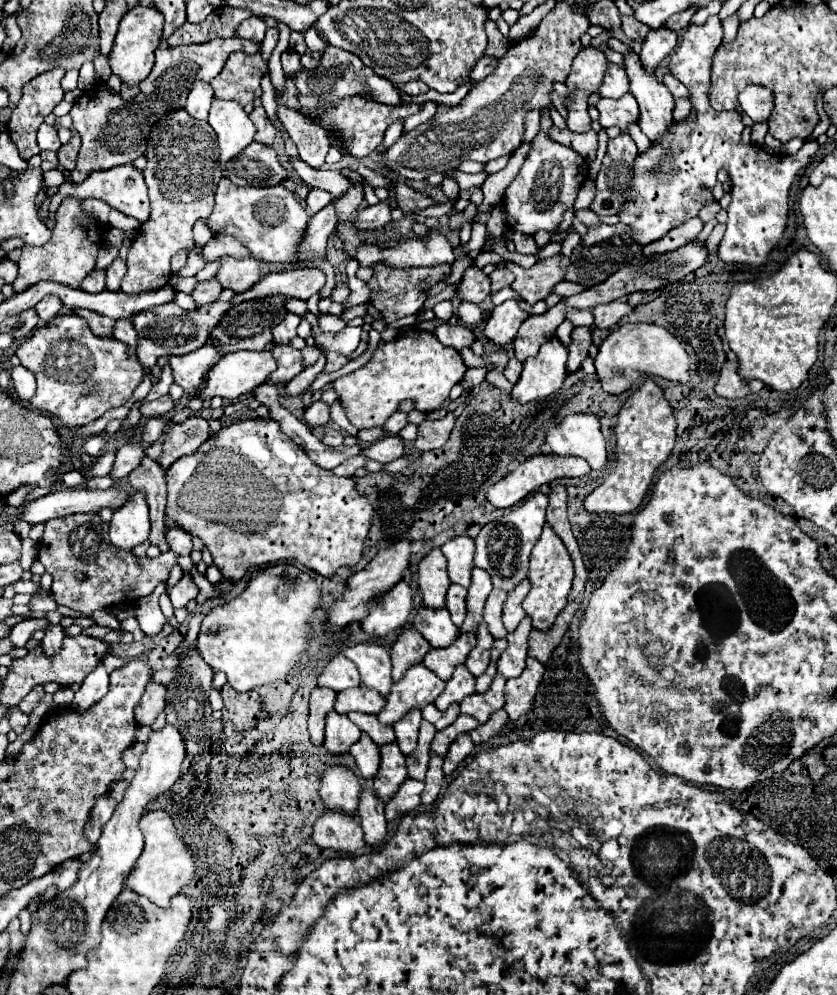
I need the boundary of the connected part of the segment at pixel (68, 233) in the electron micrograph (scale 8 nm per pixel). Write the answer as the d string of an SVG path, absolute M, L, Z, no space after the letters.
M64 198L60 208L56 210L56 216L54 216L54 230L52 230L52 236L50 240L40 246L40 248L22 248L22 256L20 256L20 272L18 272L18 278L14 280L14 292L24 292L28 290L30 286L34 286L36 282L42 282L42 280L56 280L60 284L68 284L72 288L80 288L84 276L88 272L94 270L96 266L96 254L100 250L100 244L102 244L102 226L84 216L82 210L80 210L80 200L76 198Z

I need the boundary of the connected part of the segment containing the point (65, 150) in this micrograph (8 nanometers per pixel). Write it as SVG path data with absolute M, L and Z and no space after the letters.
M74 132L72 138L70 138L70 142L68 142L68 144L62 144L60 150L56 152L56 154L58 154L58 162L60 162L60 166L64 166L66 170L72 172L72 168L76 166L78 148L80 148L80 136L78 136L78 132Z

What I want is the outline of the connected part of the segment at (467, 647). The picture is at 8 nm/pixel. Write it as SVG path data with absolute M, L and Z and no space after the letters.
M460 632L458 638L448 648L432 648L424 656L424 666L436 672L442 680L448 680L458 664L464 664L468 652L476 646L476 634Z

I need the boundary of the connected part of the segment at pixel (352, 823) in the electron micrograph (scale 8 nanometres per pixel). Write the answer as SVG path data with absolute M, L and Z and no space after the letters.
M338 808L326 810L324 816L314 822L312 840L318 848L330 848L336 852L356 852L366 846L360 822L348 814L344 816Z

